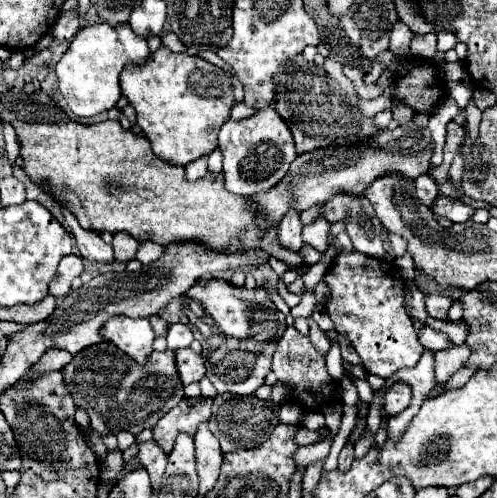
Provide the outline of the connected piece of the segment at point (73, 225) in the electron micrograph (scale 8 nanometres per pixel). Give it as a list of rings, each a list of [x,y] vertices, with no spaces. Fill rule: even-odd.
[[[59,204],[59,206],[61,206],[61,210],[63,210],[63,216],[65,216],[65,220],[67,220],[67,224],[69,224],[75,240],[77,240],[79,254],[81,254],[85,260],[91,260],[91,262],[101,262],[101,264],[115,262],[111,244],[105,244],[97,232],[91,232],[91,230],[81,228],[79,222],[75,220],[75,216],[73,216],[63,204]]]

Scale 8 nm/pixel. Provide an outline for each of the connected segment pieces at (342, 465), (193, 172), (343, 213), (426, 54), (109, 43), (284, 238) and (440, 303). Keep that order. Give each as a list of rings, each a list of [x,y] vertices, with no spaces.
[[[347,442],[345,446],[343,446],[343,450],[341,450],[341,454],[339,454],[339,470],[347,470],[349,466],[351,466],[351,462],[355,460],[355,456],[353,456],[353,442]]]
[[[205,156],[185,166],[185,178],[187,180],[199,180],[205,174],[207,174],[207,158]]]
[[[333,196],[323,208],[323,216],[329,222],[343,220],[347,224],[347,234],[355,250],[373,258],[387,258],[381,242],[381,222],[365,196]]]
[[[425,34],[425,36],[415,36],[413,38],[411,54],[429,60],[429,58],[433,58],[435,52],[437,52],[437,36],[435,34]]]
[[[105,22],[87,26],[81,30],[69,44],[67,52],[55,66],[59,78],[59,90],[67,100],[69,110],[81,118],[93,118],[101,112],[107,112],[117,106],[121,98],[119,74],[127,64],[145,64],[149,58],[147,40],[135,36],[129,24],[111,28]]]
[[[289,210],[283,216],[283,220],[281,220],[279,228],[277,228],[281,248],[291,250],[291,252],[299,252],[301,246],[303,246],[303,242],[301,242],[301,228],[303,228],[303,224],[299,220],[299,212]]]
[[[427,294],[425,296],[425,310],[427,310],[427,314],[429,316],[433,316],[433,318],[439,318],[439,320],[449,320],[447,318],[447,312],[449,312],[449,308],[451,308],[451,304],[453,304],[453,300],[449,298],[449,296],[445,296],[445,294]]]

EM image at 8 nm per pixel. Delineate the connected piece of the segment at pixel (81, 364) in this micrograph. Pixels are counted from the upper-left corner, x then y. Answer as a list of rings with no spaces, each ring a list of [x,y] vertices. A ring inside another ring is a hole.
[[[99,342],[75,354],[73,362],[61,370],[65,386],[73,396],[83,396],[85,412],[91,418],[91,428],[99,434],[131,432],[137,434],[143,428],[153,428],[161,416],[175,408],[183,398],[183,384],[177,376],[177,364],[173,360],[175,350],[153,352],[147,364],[139,366],[135,360],[113,348],[109,342]]]

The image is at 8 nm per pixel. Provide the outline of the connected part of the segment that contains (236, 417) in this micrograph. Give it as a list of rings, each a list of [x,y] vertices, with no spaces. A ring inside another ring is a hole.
[[[217,394],[213,400],[209,430],[219,438],[221,450],[233,452],[239,448],[257,448],[261,446],[269,434],[279,424],[279,404],[271,400],[261,400],[257,396],[233,396],[233,394]]]

